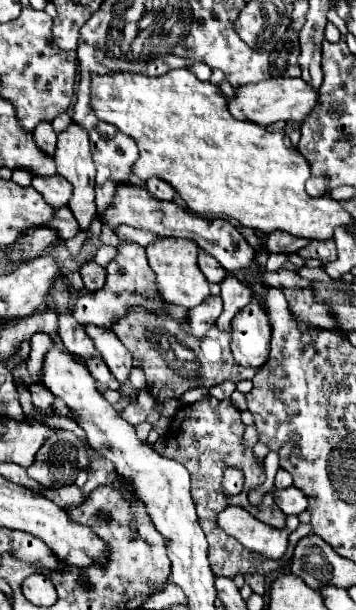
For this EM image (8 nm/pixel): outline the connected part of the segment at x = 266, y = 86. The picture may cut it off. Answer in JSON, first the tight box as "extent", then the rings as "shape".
{"extent":[230,76,318,126],"shape":[[[280,76],[280,78],[262,80],[254,86],[240,86],[236,90],[236,96],[230,100],[230,112],[236,118],[246,118],[260,126],[268,126],[280,120],[282,122],[288,122],[288,120],[304,122],[316,104],[318,104],[318,90],[314,86],[310,86],[302,78]]]}

